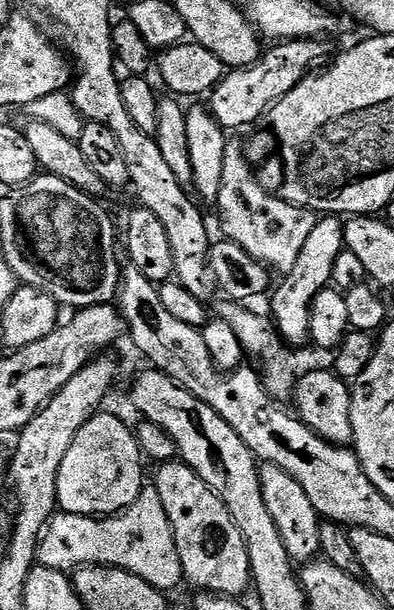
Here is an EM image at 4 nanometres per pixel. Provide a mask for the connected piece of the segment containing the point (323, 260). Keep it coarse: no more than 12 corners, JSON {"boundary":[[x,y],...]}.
{"boundary":[[321,217],[279,279],[270,314],[289,347],[311,339],[312,301],[329,289],[344,222]]}

